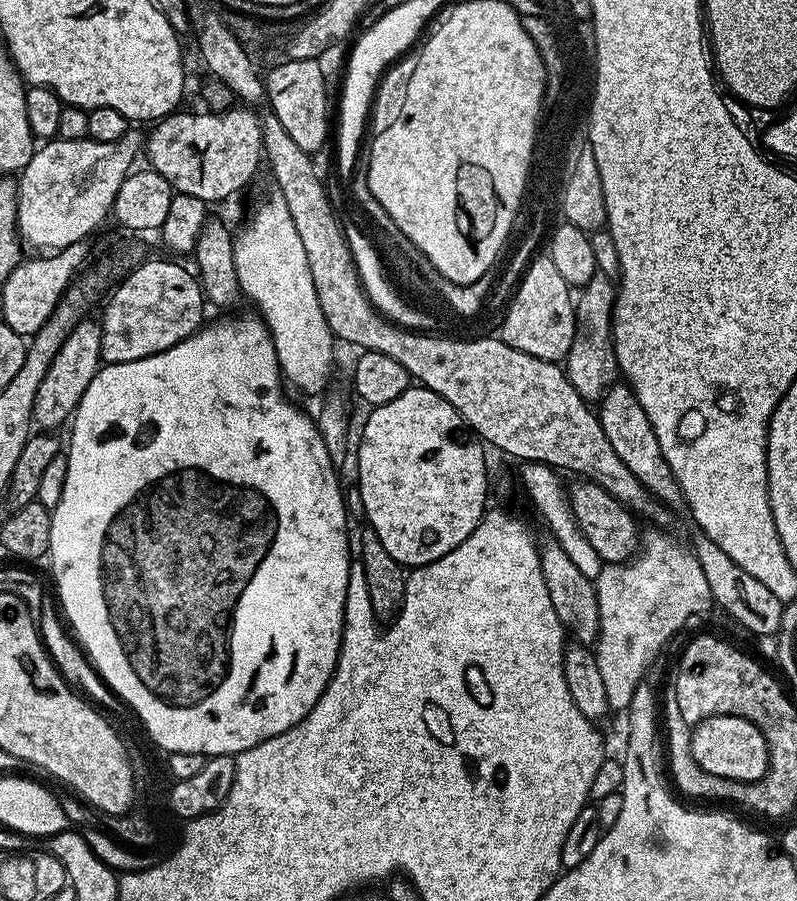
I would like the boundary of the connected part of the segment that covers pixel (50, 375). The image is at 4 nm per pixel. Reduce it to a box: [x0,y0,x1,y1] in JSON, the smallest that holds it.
[32,318,104,430]

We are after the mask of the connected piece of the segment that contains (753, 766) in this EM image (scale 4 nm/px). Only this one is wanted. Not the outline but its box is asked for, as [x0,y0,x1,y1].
[692,716,768,782]

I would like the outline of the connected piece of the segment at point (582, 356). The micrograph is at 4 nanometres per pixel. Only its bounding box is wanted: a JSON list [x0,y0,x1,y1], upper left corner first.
[566,274,618,401]

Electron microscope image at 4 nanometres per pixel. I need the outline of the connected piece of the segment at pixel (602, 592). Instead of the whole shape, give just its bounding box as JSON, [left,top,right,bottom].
[594,530,713,710]

